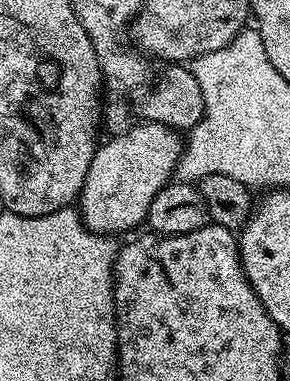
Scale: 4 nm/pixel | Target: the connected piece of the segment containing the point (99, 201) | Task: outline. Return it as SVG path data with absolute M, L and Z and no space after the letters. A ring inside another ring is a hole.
M150 121L128 126L122 133L110 136L108 143L100 142L89 165L89 173L77 200L77 210L84 225L99 235L119 237L122 231L143 227L153 197L172 182L175 167L183 154L184 140L180 132Z

